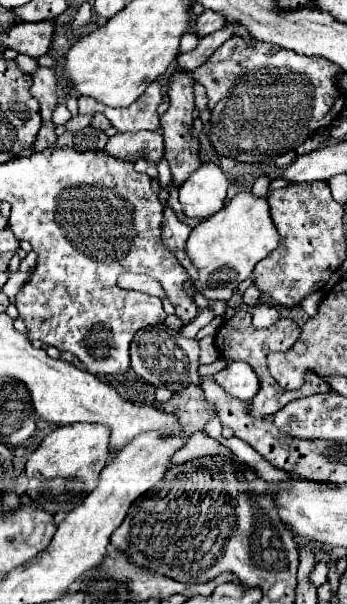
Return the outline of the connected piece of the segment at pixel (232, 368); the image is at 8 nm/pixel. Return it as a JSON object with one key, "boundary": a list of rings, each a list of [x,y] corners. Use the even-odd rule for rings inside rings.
{"boundary":[[[230,362],[216,374],[216,380],[228,394],[240,400],[252,400],[260,388],[260,380],[248,362]]]}

